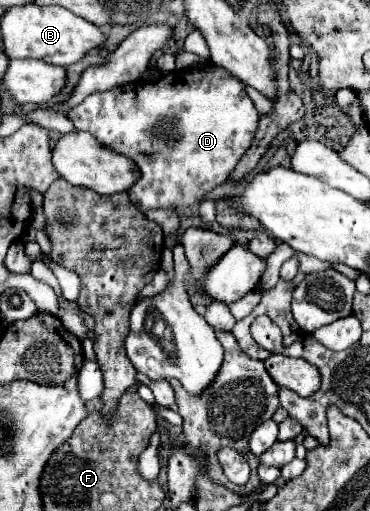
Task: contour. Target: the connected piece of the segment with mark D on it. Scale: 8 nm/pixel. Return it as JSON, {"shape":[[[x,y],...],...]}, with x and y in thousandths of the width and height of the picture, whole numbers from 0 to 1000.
{"shape":[[[595,129],[562,133],[551,157],[503,160],[476,149],[443,149],[422,160],[330,164],[281,180],[254,180],[216,207],[195,211],[184,231],[205,254],[243,258],[276,286],[351,309],[373,325],[378,348],[357,360],[346,384],[389,419],[432,407],[514,407],[551,391],[557,380],[622,348],[697,247],[697,215],[659,180],[654,160]]]}

